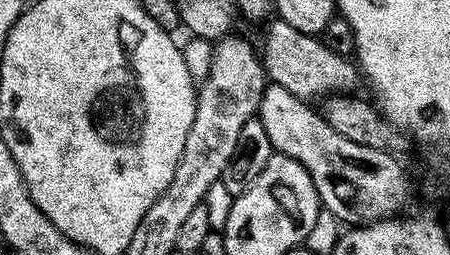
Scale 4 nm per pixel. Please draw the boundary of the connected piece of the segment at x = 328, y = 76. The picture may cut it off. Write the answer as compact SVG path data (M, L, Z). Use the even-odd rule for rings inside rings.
M272 20L267 22L264 49L262 45L264 72L271 84L286 87L290 95L298 95L298 99L309 103L315 102L315 97L320 99L333 91L348 95L355 90L352 88L356 85L358 69L349 58L334 55L334 51L330 51L330 47L326 47L319 36L298 31L285 21Z

